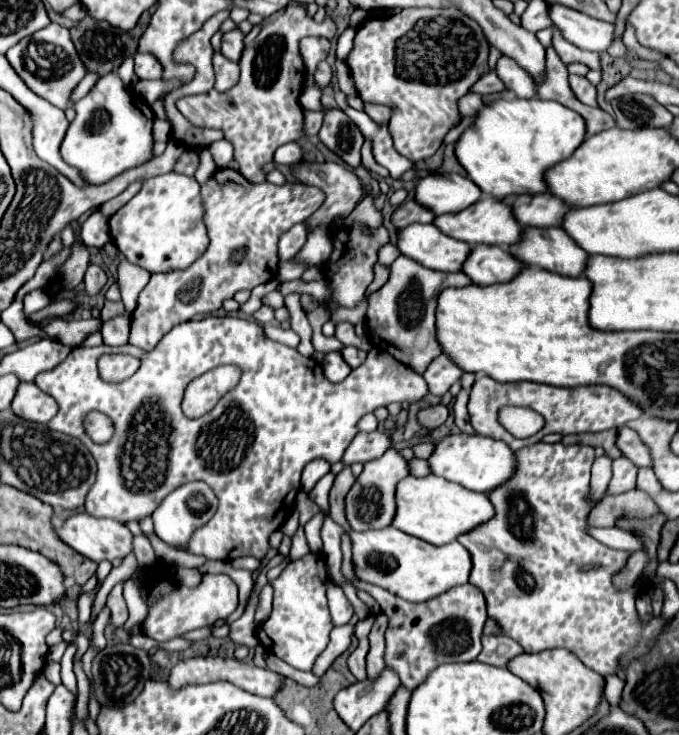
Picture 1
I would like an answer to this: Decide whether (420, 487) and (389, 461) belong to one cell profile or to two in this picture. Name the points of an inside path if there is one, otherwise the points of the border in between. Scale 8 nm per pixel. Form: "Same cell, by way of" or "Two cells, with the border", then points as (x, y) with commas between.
Two cells, with the border (391, 527), (392, 518), (395, 518), (396, 511), (396, 484), (400, 480), (402, 480), (402, 478), (408, 477), (409, 475)

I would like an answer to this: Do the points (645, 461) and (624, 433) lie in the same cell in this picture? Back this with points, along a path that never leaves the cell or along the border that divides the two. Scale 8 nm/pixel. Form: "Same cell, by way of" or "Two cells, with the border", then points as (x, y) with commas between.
Same cell, by way of (628, 435)

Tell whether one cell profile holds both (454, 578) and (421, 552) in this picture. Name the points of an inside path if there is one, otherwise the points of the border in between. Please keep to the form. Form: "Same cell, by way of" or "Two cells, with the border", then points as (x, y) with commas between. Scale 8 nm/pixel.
Same cell, by way of (450, 578)

